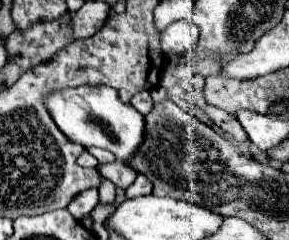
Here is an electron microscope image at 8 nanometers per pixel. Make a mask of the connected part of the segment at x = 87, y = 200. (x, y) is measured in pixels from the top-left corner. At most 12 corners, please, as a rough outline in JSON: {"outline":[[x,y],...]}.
{"outline":[[95,189],[77,195],[71,213],[77,221],[91,215],[99,201]]}

